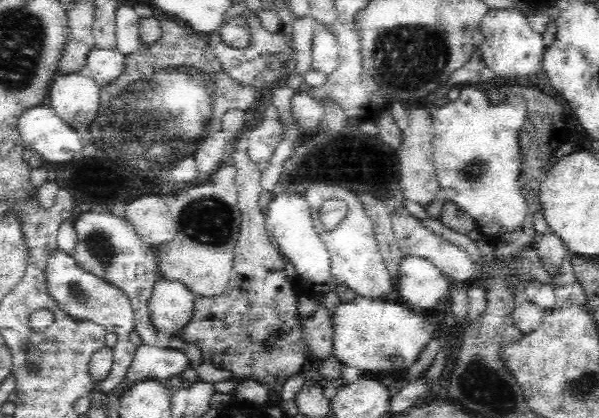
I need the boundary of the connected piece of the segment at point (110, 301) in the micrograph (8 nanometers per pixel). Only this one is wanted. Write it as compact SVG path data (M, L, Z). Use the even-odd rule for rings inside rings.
M65 252L53 256L49 262L49 290L51 290L53 300L59 304L59 310L65 312L69 318L83 322L83 324L93 322L101 328L107 328L109 332L113 332L117 336L117 346L113 348L113 368L107 374L107 378L103 378L101 382L95 384L97 394L107 396L107 394L115 392L127 380L127 372L129 372L129 368L135 360L135 354L139 350L129 340L131 332L137 330L133 300L129 298L129 294L121 286L111 284L109 280L99 278L99 276L83 270L77 264L77 260L73 260L73 256L67 256Z

